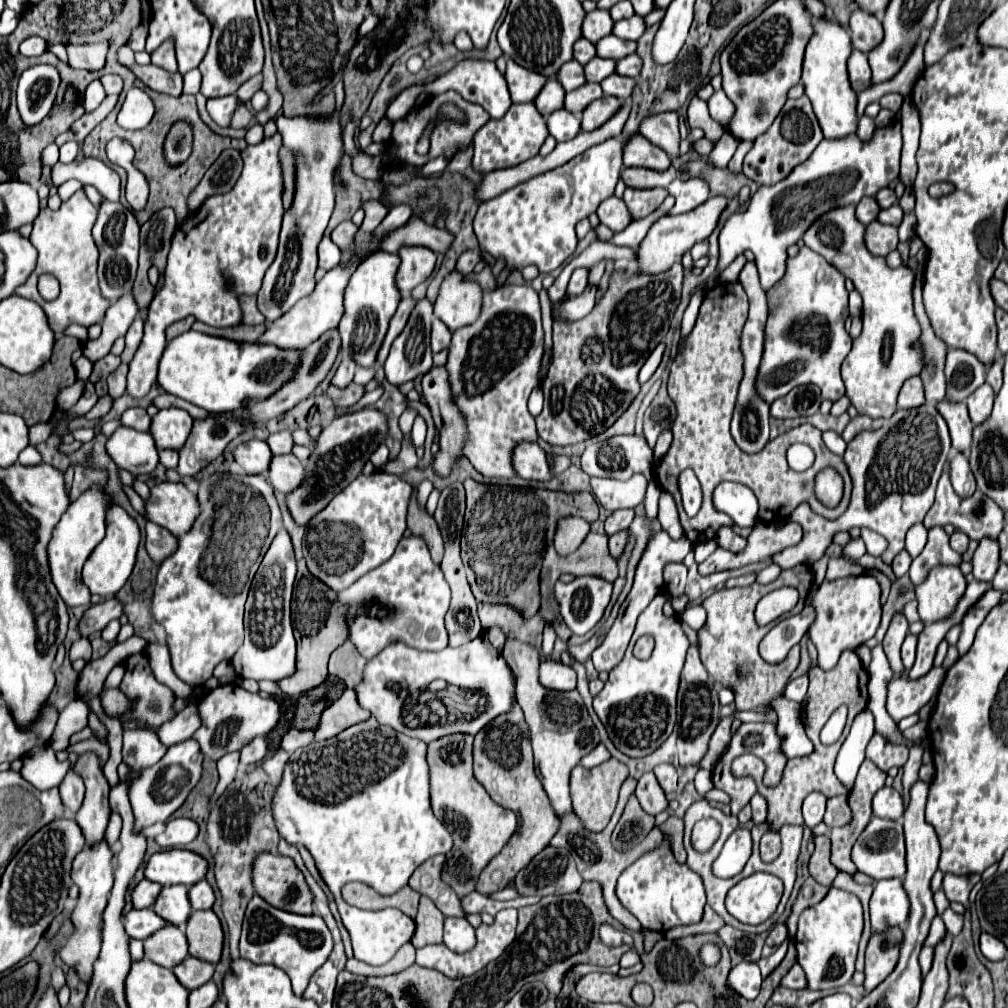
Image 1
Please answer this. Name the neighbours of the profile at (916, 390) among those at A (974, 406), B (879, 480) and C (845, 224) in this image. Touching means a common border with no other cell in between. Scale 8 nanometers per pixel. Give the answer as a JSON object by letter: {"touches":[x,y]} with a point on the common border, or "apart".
{"A":"apart","B":{"touches":[911,407]},"C":{"touches":[901,388]}}

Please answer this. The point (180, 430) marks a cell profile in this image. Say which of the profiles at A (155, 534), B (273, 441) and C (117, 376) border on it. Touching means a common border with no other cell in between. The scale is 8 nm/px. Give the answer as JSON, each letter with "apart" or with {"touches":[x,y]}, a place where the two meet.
{"A":"apart","B":"apart","C":"apart"}

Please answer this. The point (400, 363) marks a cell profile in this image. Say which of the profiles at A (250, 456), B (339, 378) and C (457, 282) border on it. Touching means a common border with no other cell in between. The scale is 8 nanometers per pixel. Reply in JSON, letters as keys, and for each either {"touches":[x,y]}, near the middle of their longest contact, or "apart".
{"A":"apart","B":"apart","C":{"touches":[432,310]}}

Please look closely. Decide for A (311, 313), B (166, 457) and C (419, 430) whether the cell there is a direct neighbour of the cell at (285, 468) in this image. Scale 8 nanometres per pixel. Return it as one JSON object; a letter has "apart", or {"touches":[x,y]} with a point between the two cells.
{"A":"apart","B":"apart","C":"apart"}

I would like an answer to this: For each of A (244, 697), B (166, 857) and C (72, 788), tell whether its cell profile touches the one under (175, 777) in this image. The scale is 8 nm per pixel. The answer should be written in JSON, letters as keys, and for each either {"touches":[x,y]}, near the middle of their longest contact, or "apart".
{"A":{"touches":[199,746]},"B":"apart","C":"apart"}

